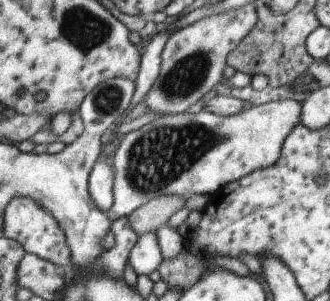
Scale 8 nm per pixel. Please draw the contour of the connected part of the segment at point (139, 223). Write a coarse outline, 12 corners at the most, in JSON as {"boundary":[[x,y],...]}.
{"boundary":[[178,195],[151,198],[131,212],[141,234],[157,231],[185,206]]}

